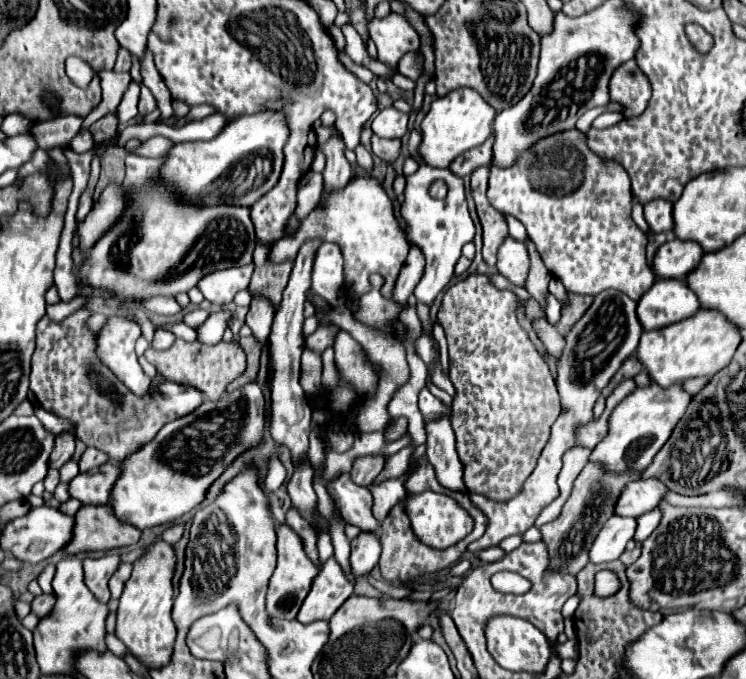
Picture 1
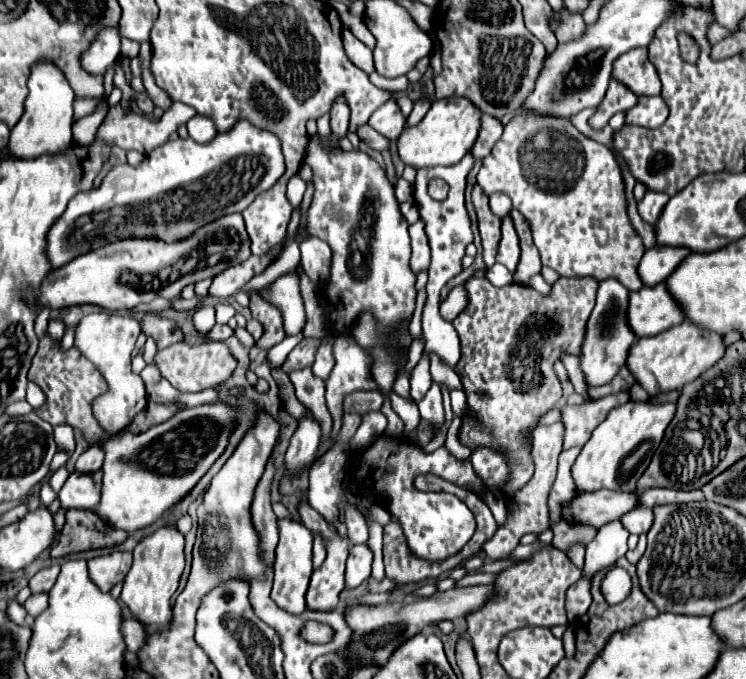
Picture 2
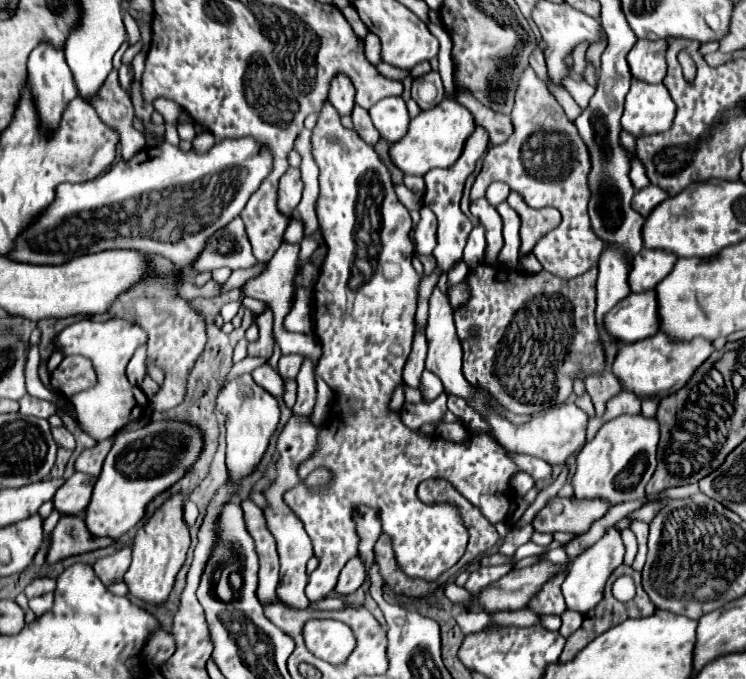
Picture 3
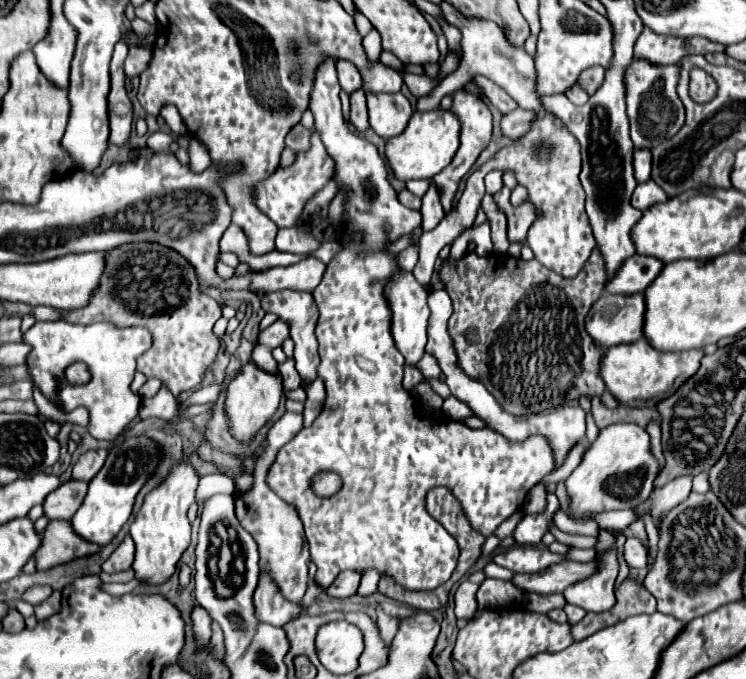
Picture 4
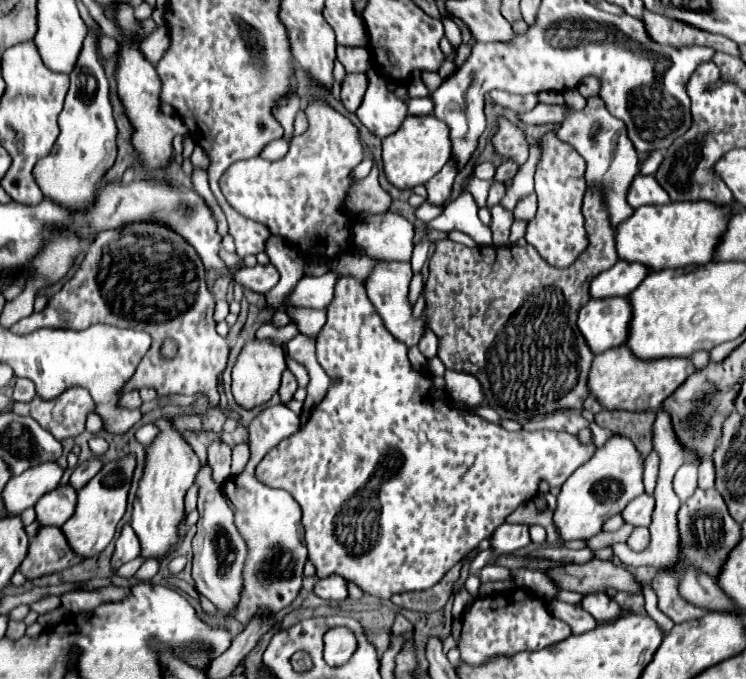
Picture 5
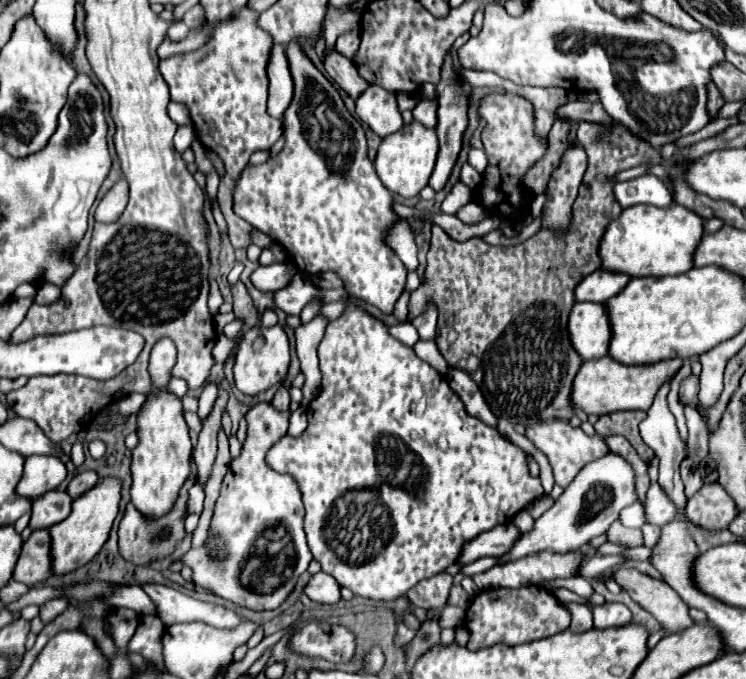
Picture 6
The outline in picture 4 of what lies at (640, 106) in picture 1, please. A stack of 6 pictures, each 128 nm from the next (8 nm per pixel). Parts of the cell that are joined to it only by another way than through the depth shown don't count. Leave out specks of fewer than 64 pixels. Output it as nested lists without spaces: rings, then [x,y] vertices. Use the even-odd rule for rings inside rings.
[[[644,28],[636,40],[634,56],[652,60],[654,64],[676,64],[688,54],[708,54],[708,52],[724,52],[726,46],[720,42],[712,42],[708,38],[678,38],[678,36],[662,36]]]

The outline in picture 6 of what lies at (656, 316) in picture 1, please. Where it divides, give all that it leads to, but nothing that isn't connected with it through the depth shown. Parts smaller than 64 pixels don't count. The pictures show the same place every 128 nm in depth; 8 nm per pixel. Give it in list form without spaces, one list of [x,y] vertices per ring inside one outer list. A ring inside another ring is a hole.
[[[574,304],[568,316],[568,334],[572,348],[582,360],[602,358],[608,354],[610,324],[602,304]]]

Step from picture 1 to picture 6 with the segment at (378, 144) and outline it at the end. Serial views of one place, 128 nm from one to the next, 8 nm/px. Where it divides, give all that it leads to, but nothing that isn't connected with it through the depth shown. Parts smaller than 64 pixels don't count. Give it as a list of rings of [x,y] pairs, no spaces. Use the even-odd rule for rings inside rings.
[[[336,48],[324,50],[324,68],[332,76],[332,80],[342,90],[346,90],[352,98],[356,94],[360,94],[362,88],[368,88],[368,84],[364,84],[364,80],[360,80],[360,76],[356,76],[356,66],[352,64],[352,60],[346,58],[344,54],[340,54]]]

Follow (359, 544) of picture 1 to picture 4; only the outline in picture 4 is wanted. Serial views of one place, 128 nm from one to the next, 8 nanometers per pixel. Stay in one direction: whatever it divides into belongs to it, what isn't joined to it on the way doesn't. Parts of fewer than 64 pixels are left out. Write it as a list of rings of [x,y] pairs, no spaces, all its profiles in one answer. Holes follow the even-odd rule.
[[[340,572],[336,580],[326,588],[326,594],[332,598],[350,598],[356,594],[356,588],[360,584],[360,574],[358,572]]]

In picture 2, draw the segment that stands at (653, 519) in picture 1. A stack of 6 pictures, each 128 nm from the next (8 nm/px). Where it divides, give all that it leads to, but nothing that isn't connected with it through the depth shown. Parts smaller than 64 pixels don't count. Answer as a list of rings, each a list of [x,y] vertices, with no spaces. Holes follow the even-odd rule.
[[[636,508],[632,512],[626,512],[620,518],[622,526],[630,532],[630,534],[644,534],[650,530],[652,526],[652,510],[650,508]]]

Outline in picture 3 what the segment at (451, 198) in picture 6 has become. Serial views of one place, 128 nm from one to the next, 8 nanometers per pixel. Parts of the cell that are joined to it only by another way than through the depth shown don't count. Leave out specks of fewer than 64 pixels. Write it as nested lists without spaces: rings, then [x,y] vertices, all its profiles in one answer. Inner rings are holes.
[[[326,100],[322,110],[318,112],[318,122],[312,132],[312,154],[316,156],[316,164],[320,168],[320,196],[316,202],[316,214],[328,246],[324,278],[318,278],[314,286],[314,334],[322,346],[316,376],[320,376],[332,388],[334,404],[330,408],[330,420],[322,428],[318,428],[318,440],[312,456],[298,464],[298,478],[304,480],[306,474],[310,474],[312,470],[326,466],[334,472],[334,484],[330,492],[328,488],[320,492],[310,492],[300,482],[298,486],[284,492],[284,502],[302,520],[306,534],[312,538],[314,556],[320,562],[318,568],[310,574],[306,586],[308,600],[316,602],[318,598],[326,598],[334,590],[344,564],[350,558],[358,556],[360,536],[356,532],[352,516],[358,506],[370,506],[380,514],[382,534],[388,534],[392,538],[392,550],[402,572],[410,578],[434,582],[440,574],[444,574],[460,560],[460,546],[456,540],[438,538],[436,526],[432,536],[432,522],[430,518],[426,518],[426,512],[420,512],[420,500],[416,496],[418,484],[428,478],[444,478],[470,504],[480,508],[480,512],[484,512],[490,524],[498,524],[506,520],[508,506],[514,500],[510,480],[514,478],[514,474],[520,472],[520,468],[516,466],[512,456],[498,444],[498,440],[486,432],[468,434],[468,440],[464,442],[450,442],[438,436],[424,434],[420,430],[410,430],[408,426],[404,426],[400,412],[390,410],[388,404],[394,388],[402,380],[404,360],[408,358],[414,334],[416,288],[420,274],[416,274],[410,264],[412,246],[408,240],[408,232],[412,228],[412,218],[410,212],[396,198],[394,186],[390,182],[390,172],[378,158],[374,146],[364,142],[356,130],[348,130],[342,126],[340,114],[330,104],[330,100]],[[420,516],[426,522],[426,530],[420,530]]]

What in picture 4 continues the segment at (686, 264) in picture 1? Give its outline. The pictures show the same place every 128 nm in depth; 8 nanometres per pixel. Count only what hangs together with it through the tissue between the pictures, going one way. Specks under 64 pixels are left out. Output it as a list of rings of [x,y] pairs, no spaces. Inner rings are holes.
[[[630,256],[628,260],[622,262],[622,266],[614,272],[614,276],[604,284],[604,290],[610,294],[636,294],[644,292],[646,286],[660,274],[662,264],[656,264],[648,256]]]

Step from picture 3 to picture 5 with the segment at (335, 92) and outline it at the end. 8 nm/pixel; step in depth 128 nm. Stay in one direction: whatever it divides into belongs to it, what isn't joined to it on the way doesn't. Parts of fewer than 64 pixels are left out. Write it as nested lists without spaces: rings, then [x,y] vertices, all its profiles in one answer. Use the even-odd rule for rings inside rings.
[[[336,46],[336,56],[346,72],[368,72],[368,50],[364,46]]]

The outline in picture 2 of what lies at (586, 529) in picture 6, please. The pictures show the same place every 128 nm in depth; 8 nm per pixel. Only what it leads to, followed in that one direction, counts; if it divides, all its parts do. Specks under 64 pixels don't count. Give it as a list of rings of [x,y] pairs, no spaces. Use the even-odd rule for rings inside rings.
[[[626,402],[614,408],[606,420],[592,432],[592,438],[584,444],[580,456],[574,462],[572,476],[580,492],[596,492],[600,488],[634,492],[636,482],[648,468],[652,454],[656,452],[666,426],[674,416],[674,404],[648,404]]]

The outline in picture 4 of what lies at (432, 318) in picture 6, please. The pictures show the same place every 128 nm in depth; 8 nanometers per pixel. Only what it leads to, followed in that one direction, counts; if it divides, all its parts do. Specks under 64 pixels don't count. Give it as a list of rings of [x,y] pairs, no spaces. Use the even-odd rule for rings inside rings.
[[[424,352],[424,356],[420,358],[420,362],[418,362],[416,366],[422,370],[426,382],[428,382],[430,378],[438,378],[438,376],[442,374],[442,370],[440,370],[440,366],[438,366],[438,360],[436,360],[432,354],[428,354],[428,352]]]

